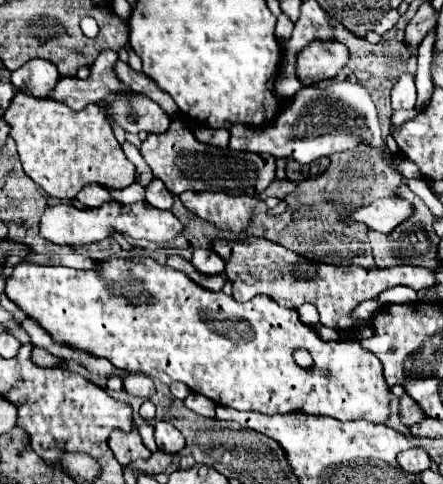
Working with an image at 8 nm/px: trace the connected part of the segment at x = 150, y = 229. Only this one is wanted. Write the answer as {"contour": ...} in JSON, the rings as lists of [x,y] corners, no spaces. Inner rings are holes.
{"contour":[[[110,202],[104,204],[102,208],[88,208],[88,210],[78,210],[72,204],[56,204],[48,206],[42,220],[40,220],[40,236],[46,238],[48,242],[54,244],[66,244],[66,246],[86,246],[92,242],[100,242],[108,238],[112,232],[130,236],[130,238],[144,238],[152,240],[158,244],[170,242],[178,234],[184,232],[184,226],[172,212],[158,210],[150,206],[148,202],[136,202],[136,204],[118,204]]]}

